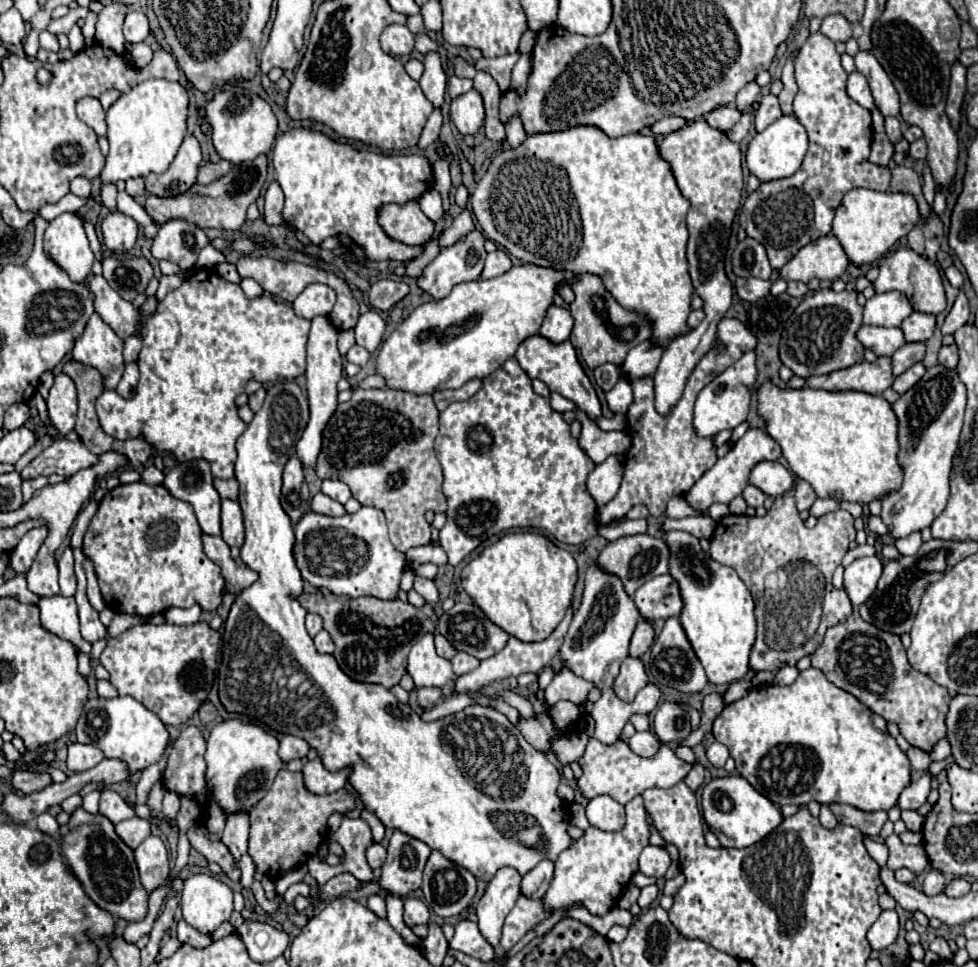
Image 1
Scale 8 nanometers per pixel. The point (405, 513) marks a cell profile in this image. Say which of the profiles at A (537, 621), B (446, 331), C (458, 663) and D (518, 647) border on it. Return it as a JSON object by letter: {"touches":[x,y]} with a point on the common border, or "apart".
{"A":"apart","B":{"touches":[410,391]},"C":"apart","D":"apart"}

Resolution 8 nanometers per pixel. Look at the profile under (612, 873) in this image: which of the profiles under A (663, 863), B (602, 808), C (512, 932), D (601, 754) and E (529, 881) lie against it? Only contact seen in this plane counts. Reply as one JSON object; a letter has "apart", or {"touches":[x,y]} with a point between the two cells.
{"A":{"touches":[640,855]},"B":{"touches":[612,831]},"C":{"touches":[543,908]},"D":{"touches":[632,798]},"E":{"touches":[550,880]}}

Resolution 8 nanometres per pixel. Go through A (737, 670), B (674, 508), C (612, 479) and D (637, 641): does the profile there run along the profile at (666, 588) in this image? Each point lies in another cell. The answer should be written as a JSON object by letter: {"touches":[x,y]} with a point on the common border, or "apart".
{"A":{"touches":[680,590]},"B":"apart","C":"apart","D":{"touches":[647,618]}}

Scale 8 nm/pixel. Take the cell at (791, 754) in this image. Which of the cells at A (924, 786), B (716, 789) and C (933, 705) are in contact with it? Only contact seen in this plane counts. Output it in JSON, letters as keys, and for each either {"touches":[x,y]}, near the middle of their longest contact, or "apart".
{"A":{"touches":[902,791]},"B":{"touches":[758,790]},"C":{"touches":[850,693]}}

